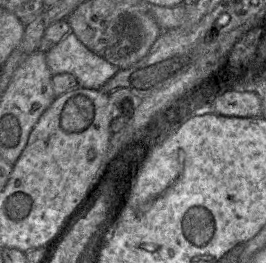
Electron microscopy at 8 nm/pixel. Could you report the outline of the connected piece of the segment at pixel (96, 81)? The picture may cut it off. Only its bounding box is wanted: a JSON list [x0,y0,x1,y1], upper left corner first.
[46,31,119,90]

